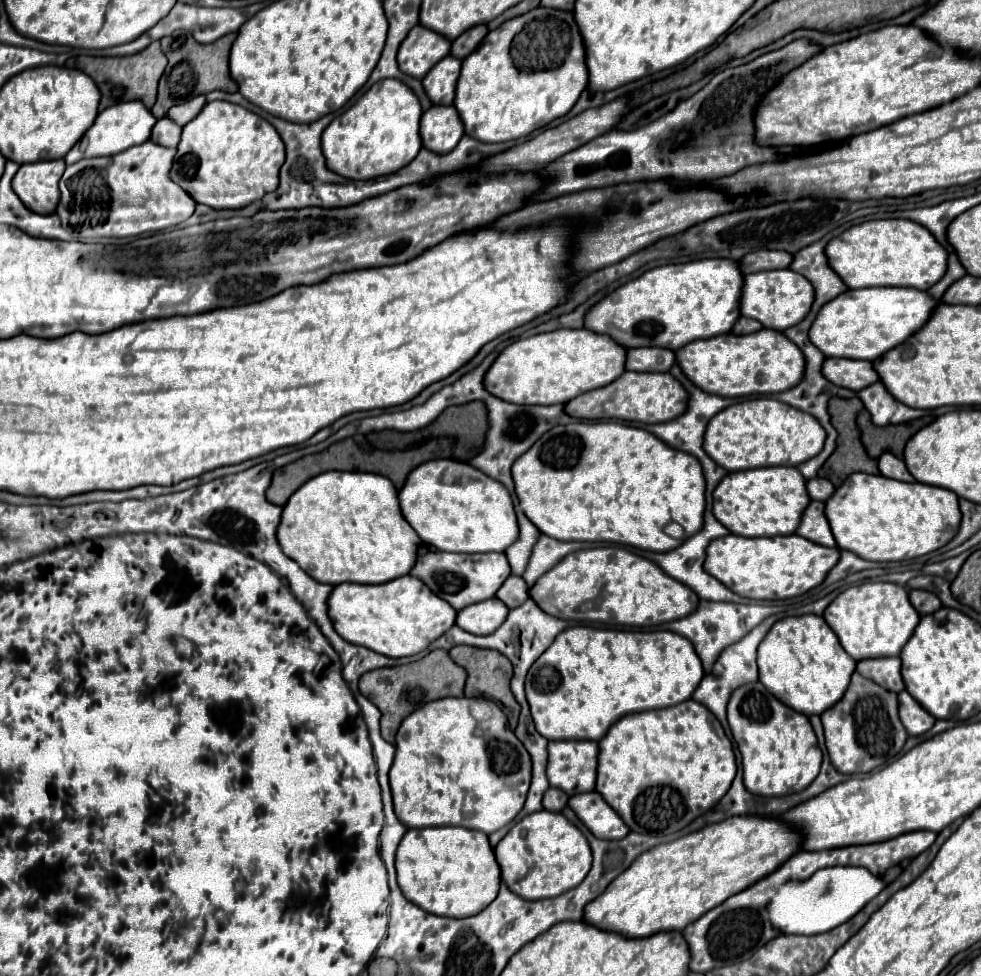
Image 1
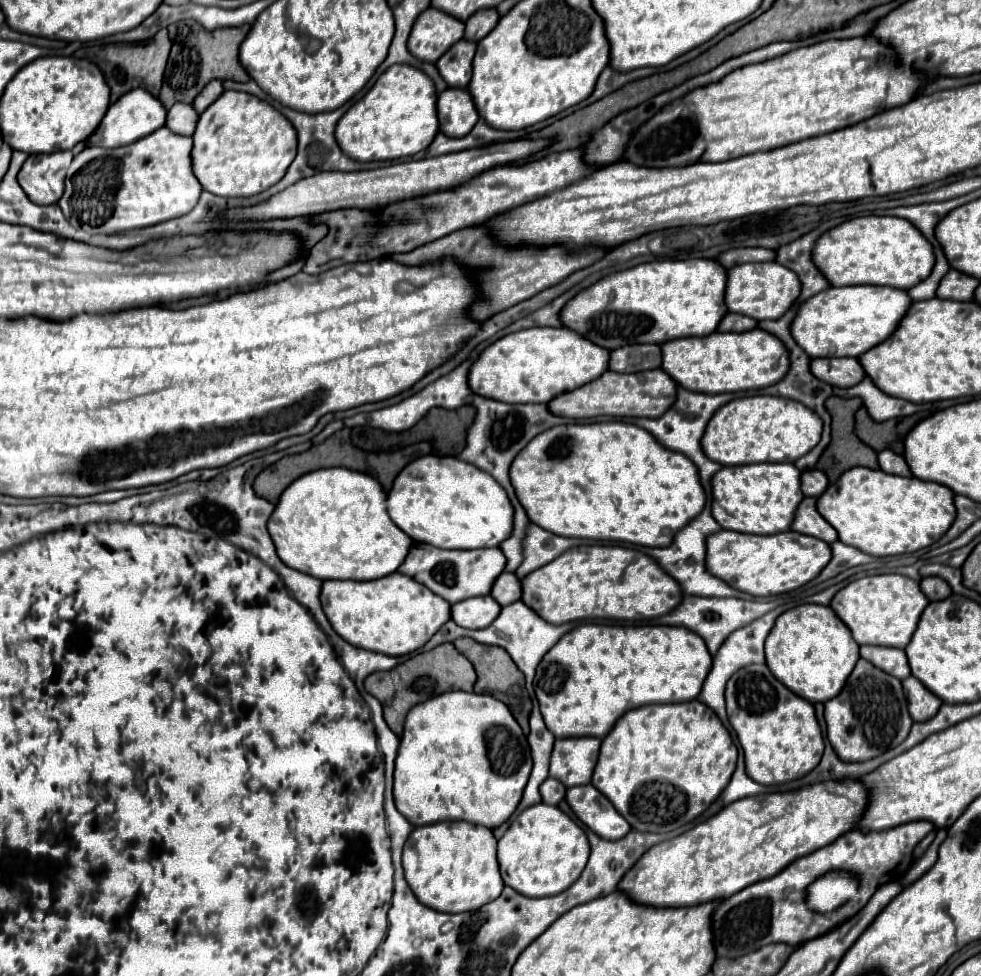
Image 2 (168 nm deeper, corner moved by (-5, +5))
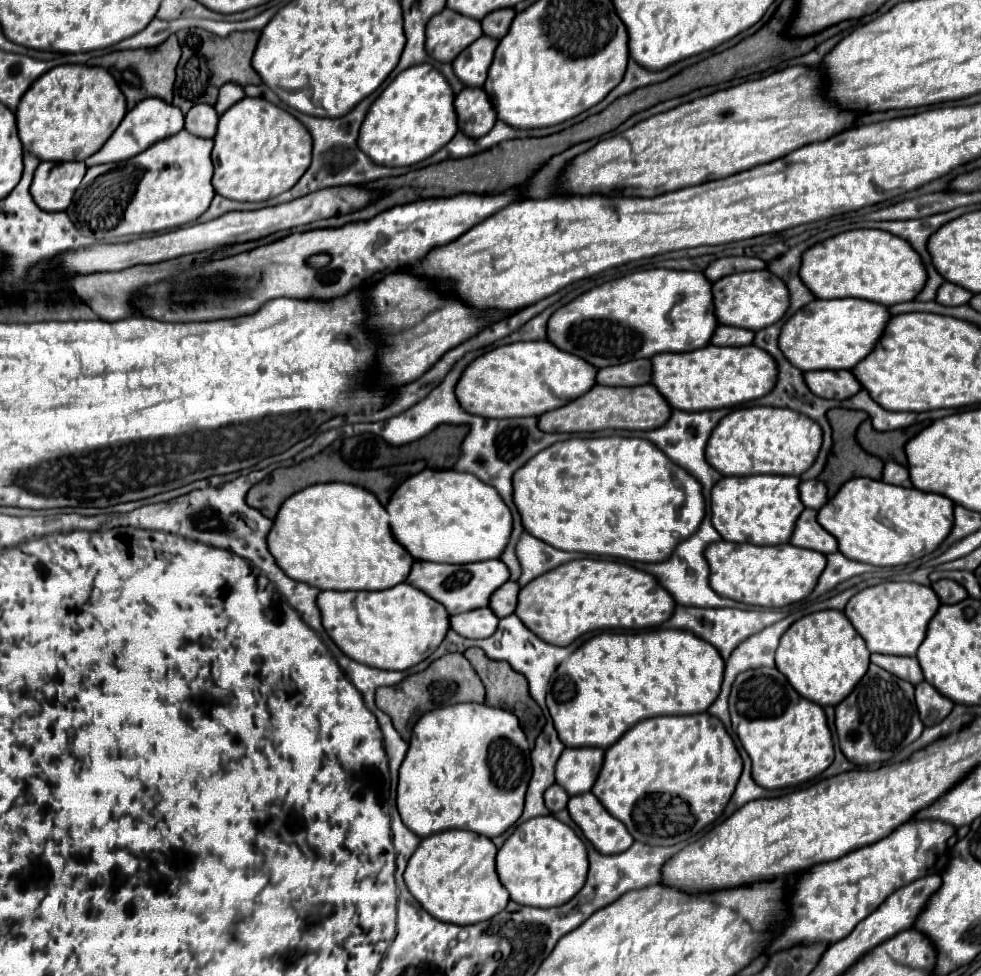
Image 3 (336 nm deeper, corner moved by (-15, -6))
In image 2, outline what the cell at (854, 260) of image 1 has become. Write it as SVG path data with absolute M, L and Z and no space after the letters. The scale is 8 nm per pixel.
M869 215L869 217L849 219L837 225L835 229L827 231L825 235L821 235L813 249L813 261L815 265L819 265L823 275L835 287L839 285L887 285L887 287L897 287L897 289L907 291L913 285L917 285L917 281L923 281L925 277L929 277L929 269L933 269L933 247L929 245L929 241L925 241L925 237L921 237L921 233L917 233L917 229L913 229L913 225L909 225L909 221L899 219L899 217Z

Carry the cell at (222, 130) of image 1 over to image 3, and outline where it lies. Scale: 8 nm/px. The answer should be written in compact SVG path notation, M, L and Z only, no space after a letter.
M245 96L221 118L213 148L215 192L239 202L261 202L287 192L311 164L311 134L289 112L265 98Z

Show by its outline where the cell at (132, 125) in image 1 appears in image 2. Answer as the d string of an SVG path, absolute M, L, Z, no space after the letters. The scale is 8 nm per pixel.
M133 89L129 93L125 93L117 103L113 103L103 121L99 123L97 131L87 139L87 141L81 141L73 147L73 155L81 153L85 147L107 147L107 149L113 149L113 147L121 147L121 145L129 145L153 131L157 131L159 127L165 125L165 107L159 103L159 99L155 99L149 91L145 89Z

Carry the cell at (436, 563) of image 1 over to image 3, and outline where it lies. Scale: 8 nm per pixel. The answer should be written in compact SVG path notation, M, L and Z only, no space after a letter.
M485 560L485 562L473 562L465 566L455 564L435 564L435 562L413 562L411 574L407 582L425 594L429 594L433 600L443 604L449 614L459 614L475 608L483 608L489 604L489 596L509 580L509 570L501 560Z

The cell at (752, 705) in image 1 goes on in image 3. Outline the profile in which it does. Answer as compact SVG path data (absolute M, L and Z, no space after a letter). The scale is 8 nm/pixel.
M753 668L735 678L729 696L733 730L753 762L753 780L763 788L799 786L833 762L833 740L819 704L799 696L777 668Z

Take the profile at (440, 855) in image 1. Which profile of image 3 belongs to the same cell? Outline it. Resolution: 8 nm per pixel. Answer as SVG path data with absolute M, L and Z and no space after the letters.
M445 830L421 840L403 878L409 892L433 918L459 926L477 924L499 914L509 902L509 892L495 872L495 854L497 848L487 836L469 830Z

